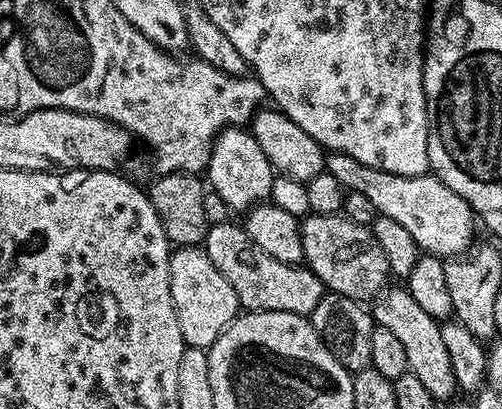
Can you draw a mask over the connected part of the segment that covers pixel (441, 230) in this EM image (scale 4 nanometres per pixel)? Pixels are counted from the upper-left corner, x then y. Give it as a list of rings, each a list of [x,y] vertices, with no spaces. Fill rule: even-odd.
[[[329,152],[326,155],[324,171],[331,173],[346,192],[365,195],[371,201],[371,206],[375,206],[378,214],[400,222],[410,232],[411,238],[415,238],[422,253],[442,258],[456,258],[465,255],[474,247],[473,207],[463,198],[459,198],[459,194],[455,194],[455,190],[451,190],[451,186],[444,184],[437,176],[387,174],[387,170],[363,166],[363,162],[355,162],[355,158],[342,152]]]

